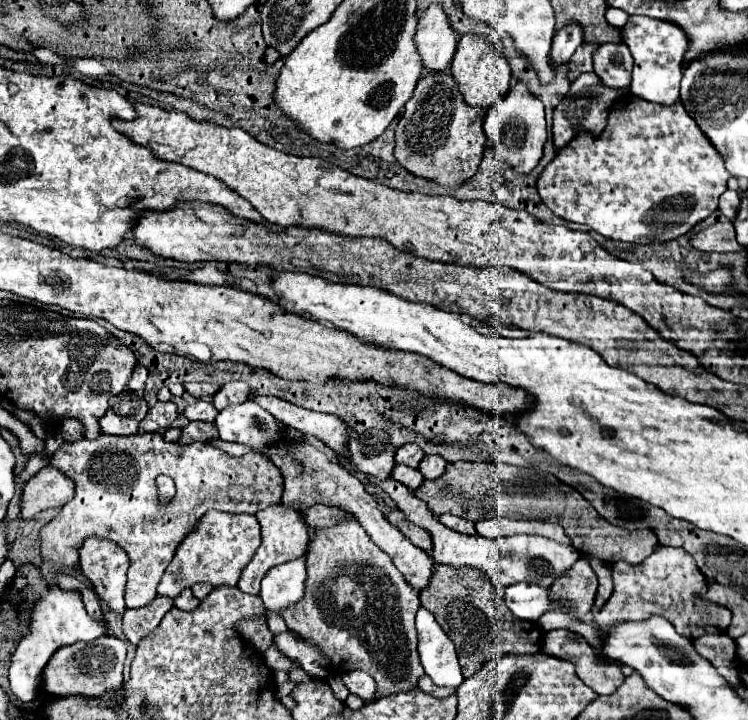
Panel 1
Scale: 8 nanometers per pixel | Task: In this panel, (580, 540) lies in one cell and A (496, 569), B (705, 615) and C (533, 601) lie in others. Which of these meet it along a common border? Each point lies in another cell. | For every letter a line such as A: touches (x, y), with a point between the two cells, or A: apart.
A: touches (575, 548)
B: touches (635, 563)
C: apart

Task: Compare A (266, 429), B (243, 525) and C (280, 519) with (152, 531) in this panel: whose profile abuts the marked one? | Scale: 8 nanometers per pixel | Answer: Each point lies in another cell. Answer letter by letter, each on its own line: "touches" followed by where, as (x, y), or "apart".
A: touches (258, 452)
B: touches (190, 531)
C: touches (266, 507)

